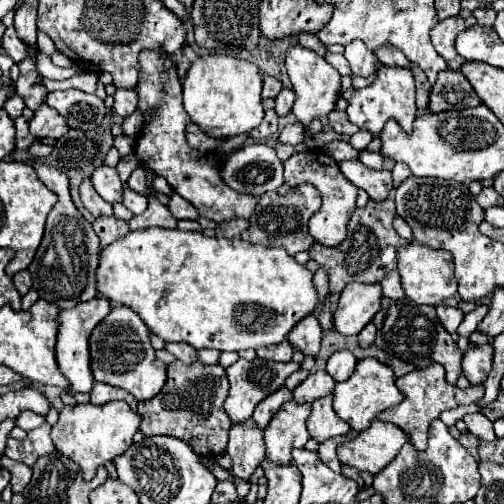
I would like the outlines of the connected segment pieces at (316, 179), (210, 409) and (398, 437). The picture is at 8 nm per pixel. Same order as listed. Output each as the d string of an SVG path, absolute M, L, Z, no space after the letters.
M308 150L290 156L284 162L284 178L288 186L296 186L296 184L312 184L314 188L318 188L320 196L322 196L322 206L320 210L310 218L310 234L314 236L314 240L318 244L326 244L328 248L334 248L334 244L340 244L346 238L346 228L348 228L348 220L356 208L356 192L358 188L354 184L350 184L342 172L338 170L338 164L326 156L324 152L316 150Z
M174 360L168 366L168 380L162 392L148 402L138 402L138 412L142 414L140 432L144 432L144 436L166 434L186 440L198 456L216 458L226 452L228 428L232 426L226 410L222 408L226 396L228 380L220 364L206 366L202 362L194 362L186 366L180 360Z
M374 420L368 430L358 434L358 438L338 446L338 458L342 464L378 474L406 442L410 440L402 428Z

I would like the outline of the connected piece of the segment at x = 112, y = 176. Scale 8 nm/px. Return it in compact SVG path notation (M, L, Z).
M100 164L94 170L94 176L90 176L96 192L108 200L108 202L120 202L122 198L122 180L118 176L118 170L106 164Z

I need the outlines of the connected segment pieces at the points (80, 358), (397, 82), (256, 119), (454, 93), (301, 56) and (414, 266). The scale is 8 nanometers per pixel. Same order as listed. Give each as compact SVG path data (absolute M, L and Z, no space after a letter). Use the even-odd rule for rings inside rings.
M94 298L82 302L70 310L62 310L58 314L58 342L56 342L56 362L60 372L70 380L70 392L90 392L94 386L94 376L90 372L90 350L88 340L94 326L110 312L108 298Z
M382 66L378 70L376 80L366 86L360 88L352 94L352 98L348 100L348 108L346 114L350 118L352 124L356 124L358 128L366 128L372 134L378 134L382 130L382 126L390 120L396 118L396 122L400 122L400 126L406 132L412 132L412 122L416 118L416 104L414 104L414 76L408 68L396 68L396 66Z
M224 54L200 56L188 68L184 80L184 110L206 134L216 138L230 138L254 130L262 118L262 72L256 64Z
M444 70L438 74L430 92L430 112L464 110L474 106L480 106L480 98L462 72Z
M294 44L288 52L286 52L286 70L292 82L292 90L296 94L296 102L292 112L296 114L300 124L310 124L312 118L320 118L326 122L326 116L330 110L334 110L334 102L338 98L338 88L340 88L340 74L338 70L330 68L330 64L326 64L324 56L316 54L310 48L304 48L300 44Z
M410 242L408 246L398 250L398 272L402 278L402 288L406 296L416 304L438 306L444 300L456 296L458 280L454 276L454 260L446 250L432 250L418 242Z

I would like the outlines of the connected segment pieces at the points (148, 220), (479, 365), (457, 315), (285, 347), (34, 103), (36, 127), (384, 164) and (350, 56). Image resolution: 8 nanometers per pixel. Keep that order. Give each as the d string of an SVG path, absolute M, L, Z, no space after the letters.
M144 164L141 166L146 170L146 183L148 189L150 190L150 198L148 198L148 208L142 212L142 214L138 214L138 216L134 216L128 224L130 224L130 230L142 230L142 228L148 228L148 226L160 226L160 228L176 228L176 218L170 214L170 210L164 206L164 204L160 204L158 200L156 200L156 193L152 187L152 181L155 178L155 174L150 172Z
M478 344L478 346L470 346L464 352L462 358L462 370L466 374L466 378L470 380L470 384L480 384L488 378L488 372L492 368L492 344Z
M438 306L436 314L438 314L438 320L442 322L442 326L446 328L446 332L450 332L450 334L456 332L456 328L460 326L460 322L464 318L464 314L458 308L450 308L450 306Z
M284 340L282 344L274 344L274 348L260 348L256 352L258 352L258 358L262 358L262 360L276 360L276 362L292 360L292 348L290 348L288 340Z
M26 58L24 62L20 62L18 68L20 68L20 78L14 84L16 94L24 100L24 104L30 110L36 110L44 102L44 96L48 94L48 90L40 84L40 74L38 74L32 58Z
M46 102L34 112L34 118L30 120L30 132L36 136L36 138L60 138L68 132L68 126L66 122L62 120L62 116L50 108Z
M368 150L360 152L360 162L362 162L364 166L372 168L372 170L392 170L392 168L394 168L394 162L392 162L392 160L388 160L388 158L384 160L382 154L378 154L378 152L368 152Z
M354 40L352 44L348 44L344 56L350 62L352 74L370 76L376 72L376 56L374 52L370 52L370 48L366 48L366 44L362 44L362 40Z

